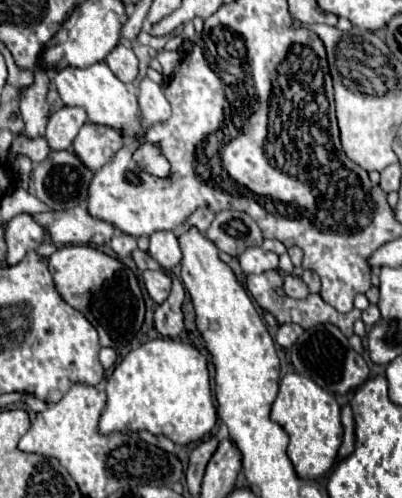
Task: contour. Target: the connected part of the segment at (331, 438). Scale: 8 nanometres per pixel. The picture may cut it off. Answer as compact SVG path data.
M287 373L279 381L279 395L271 409L271 419L289 433L287 455L301 479L317 479L325 475L337 459L337 449L343 441L341 407L333 393L321 389L309 377Z

